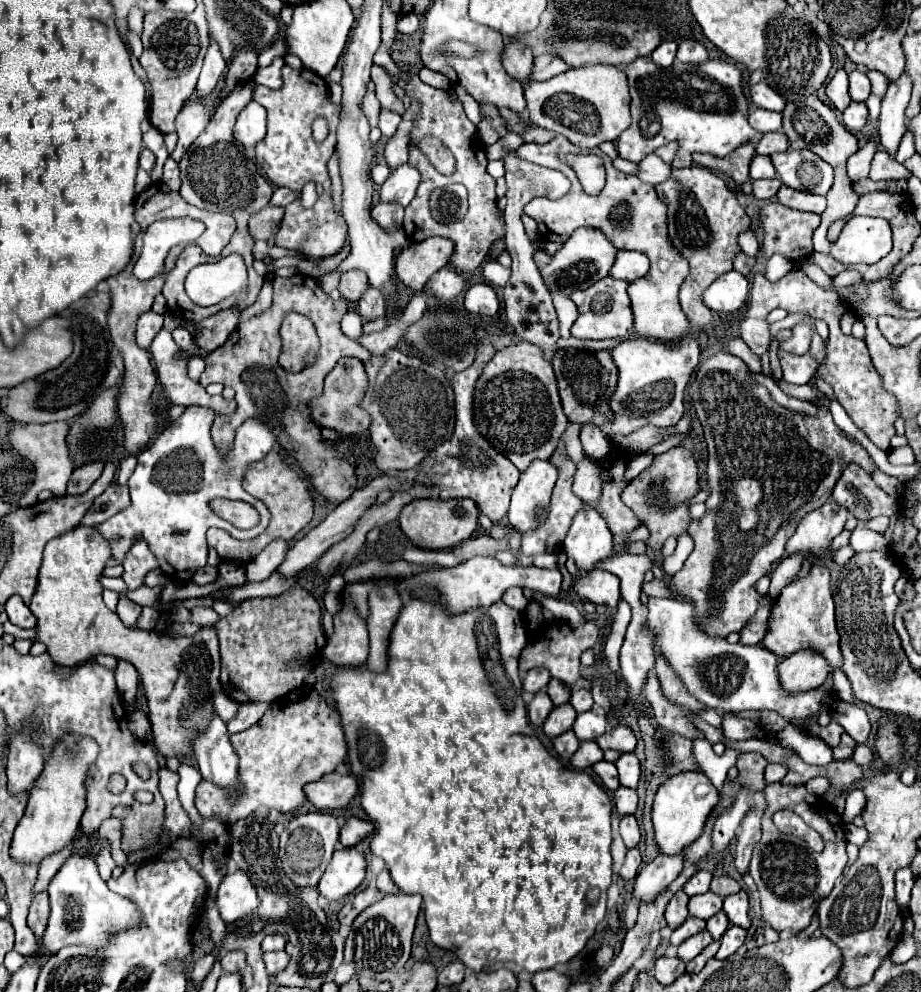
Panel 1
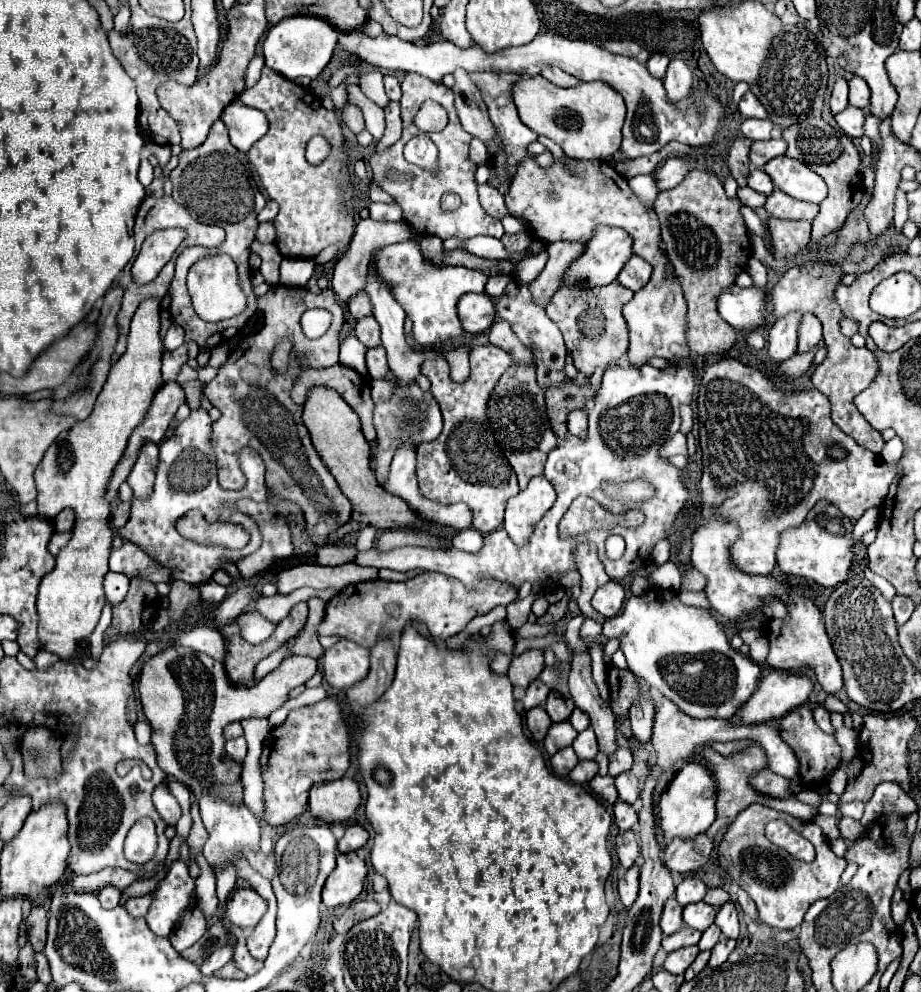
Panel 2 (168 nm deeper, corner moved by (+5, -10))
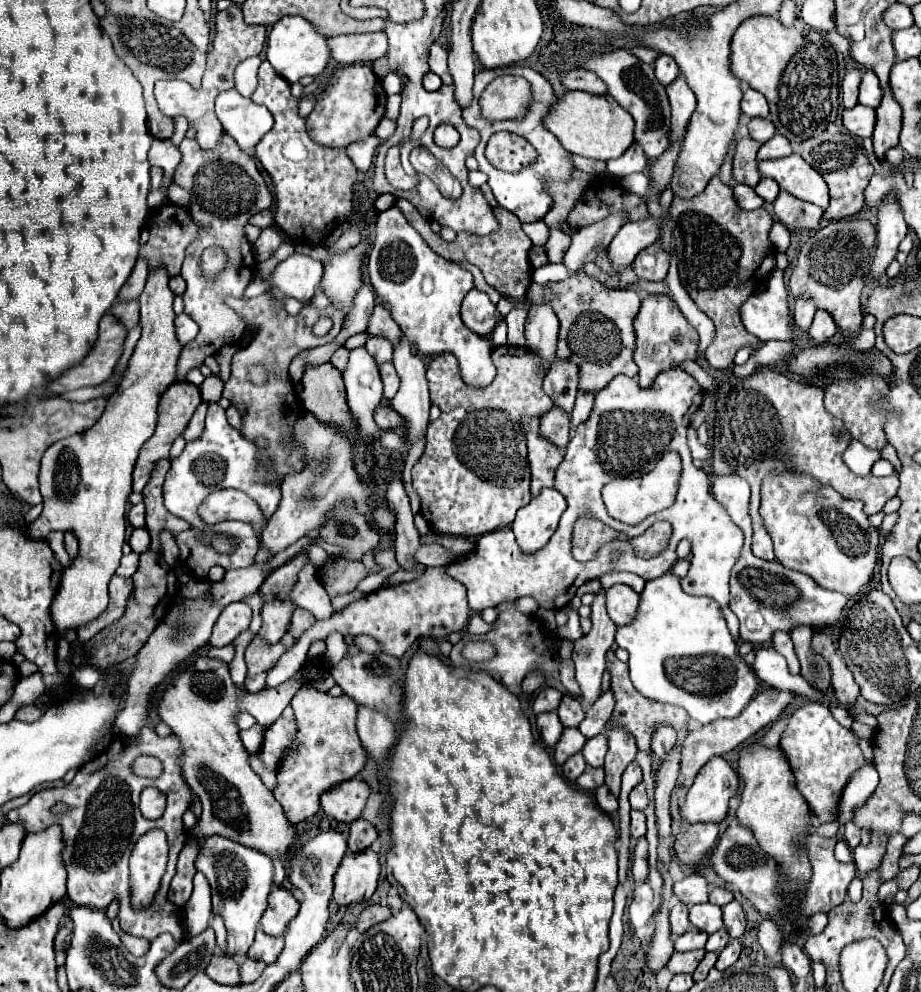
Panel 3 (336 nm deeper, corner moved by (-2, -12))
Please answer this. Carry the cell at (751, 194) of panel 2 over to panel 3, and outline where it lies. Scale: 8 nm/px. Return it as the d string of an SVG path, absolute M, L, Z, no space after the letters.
M736 184L732 190L734 190L734 200L742 210L756 210L756 208L760 208L764 204L764 200L750 186Z

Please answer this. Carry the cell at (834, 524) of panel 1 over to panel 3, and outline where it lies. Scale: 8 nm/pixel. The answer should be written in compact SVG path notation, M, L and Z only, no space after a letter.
M794 472L766 474L762 480L760 494L762 494L760 516L762 516L764 528L772 536L774 554L780 564L784 564L786 568L810 574L814 582L826 590L854 596L866 588L866 584L872 580L874 570L876 570L880 530L870 524L868 514L864 512L864 502L848 500L840 496L834 488L818 484L812 476L794 474Z

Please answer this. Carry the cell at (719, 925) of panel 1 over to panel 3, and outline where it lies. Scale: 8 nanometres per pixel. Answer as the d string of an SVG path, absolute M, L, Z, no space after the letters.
M720 928L718 932L714 932L714 934L708 938L708 942L706 942L706 950L720 952L720 950L724 950L724 948L726 948L728 940L730 940L730 936L728 936L726 928Z

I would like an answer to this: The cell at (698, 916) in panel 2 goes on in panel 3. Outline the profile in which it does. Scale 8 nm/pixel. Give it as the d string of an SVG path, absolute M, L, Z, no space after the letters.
M710 902L694 904L690 906L690 922L708 934L714 934L722 928L722 908Z

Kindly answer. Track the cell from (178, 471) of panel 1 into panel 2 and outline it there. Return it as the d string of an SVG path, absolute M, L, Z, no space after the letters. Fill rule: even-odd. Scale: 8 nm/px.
M193 410L187 420L183 420L171 438L165 438L159 444L159 464L157 464L157 478L153 486L153 494L147 498L133 498L131 500L131 516L129 522L121 528L117 528L117 534L133 544L137 544L143 552L147 552L153 560L157 560L161 566L171 570L171 580L183 580L187 584L203 584L207 582L213 572L219 568L221 560L237 562L239 558L255 552L261 546L261 532L257 522L241 514L239 510L233 510L231 506L239 498L251 498L255 502L265 500L265 464L260 455L245 448L239 455L240 468L246 477L246 485L239 492L227 492L217 484L217 468L215 468L215 456L209 448L209 436L211 436L211 418L205 410ZM189 510L209 510L213 518L231 518L235 522L241 522L245 530L249 530L251 540L243 550L229 550L223 546L205 546L197 544L177 530L177 520L189 512Z

